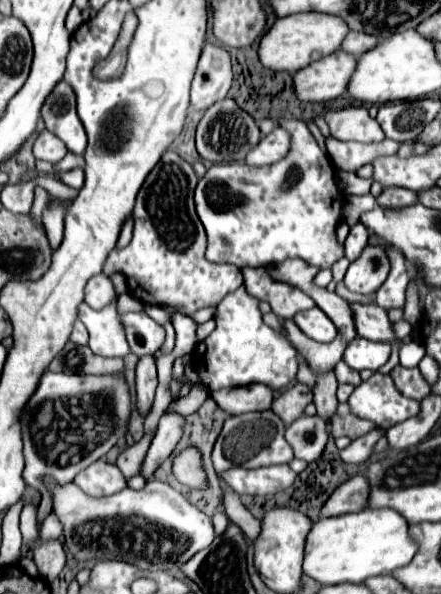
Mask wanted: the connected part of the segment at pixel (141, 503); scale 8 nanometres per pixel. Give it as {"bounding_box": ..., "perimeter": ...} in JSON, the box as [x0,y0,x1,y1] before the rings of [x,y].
{"bounding_box":[43,477,215,571],"perimeter":[[[45,477],[43,483],[53,499],[51,511],[63,525],[63,543],[77,561],[125,561],[133,563],[141,571],[171,571],[173,567],[187,563],[195,553],[209,547],[209,543],[213,543],[215,539],[213,523],[209,521],[209,517],[195,505],[191,505],[181,493],[171,493],[175,489],[161,481],[149,479],[139,491],[125,487],[123,491],[105,497],[85,495],[85,491],[81,491],[73,481],[61,485]]]}

